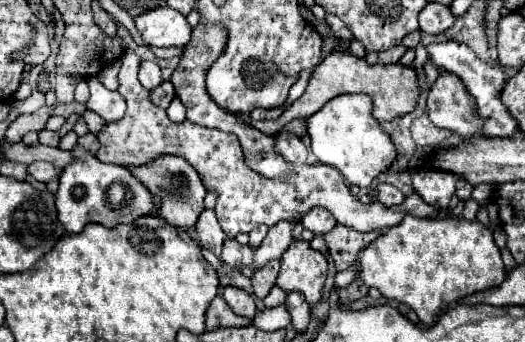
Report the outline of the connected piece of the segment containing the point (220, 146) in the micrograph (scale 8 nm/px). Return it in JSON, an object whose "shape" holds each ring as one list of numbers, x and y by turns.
{"shape":[[126,51,122,71,118,73,118,93,126,99,128,109,126,115,116,121,116,123,106,123,100,133,100,149,96,153,98,159,104,163,116,163,116,165,142,165,148,163,150,159,172,153,184,157,200,175,206,191,216,191,218,193,218,205,216,205,216,215,220,217,222,231,230,237,236,237,238,233,248,233,252,231,258,223,274,225,282,219,292,219,296,215,304,215,308,209,314,205,326,207,340,225,352,227,356,231,376,231,376,229,388,229,398,225,404,215,416,215,422,219,436,219,444,215,442,209,432,207,426,203,420,195,412,193,410,197,404,199,404,203,396,207,386,207,378,201,372,201,364,205,354,197,344,183,342,175,334,171,334,167,326,167,324,163,314,163,314,165,296,165,296,171,292,177,278,177,278,179,268,179,264,175,258,175,244,163,242,147,238,143,238,137,234,133,224,133,220,129,210,129,210,127,200,127,190,123,188,119,182,123,170,121,164,109,156,107,150,97,148,89,142,87,138,81,138,65,140,57,132,51]]}

